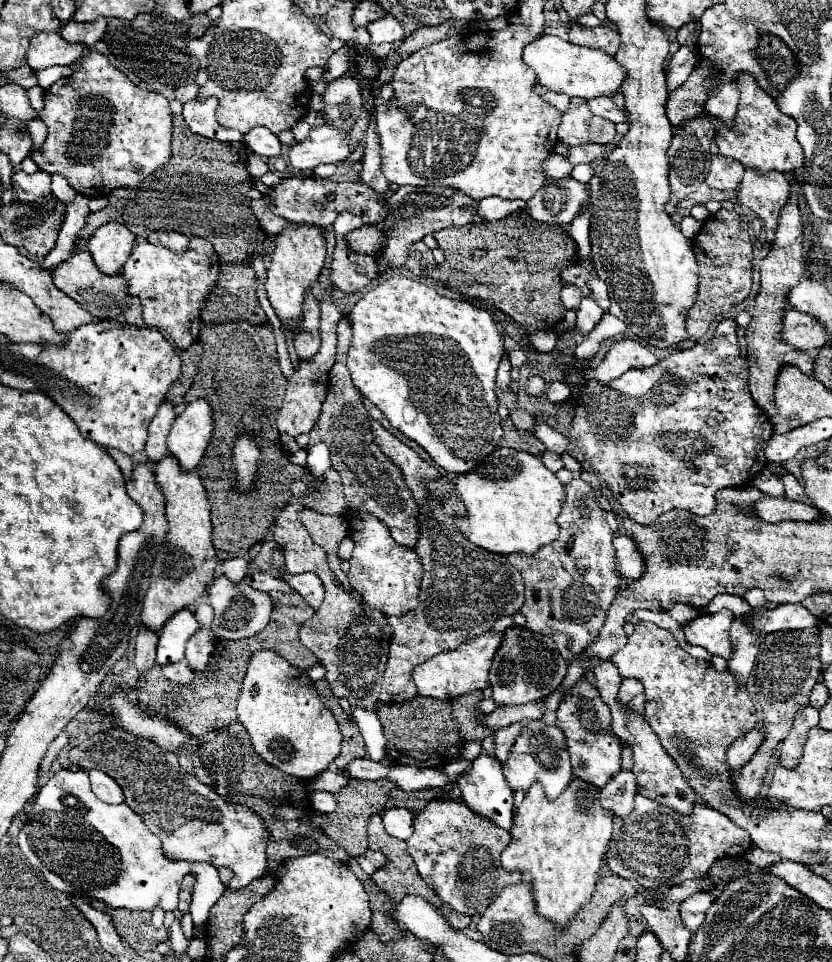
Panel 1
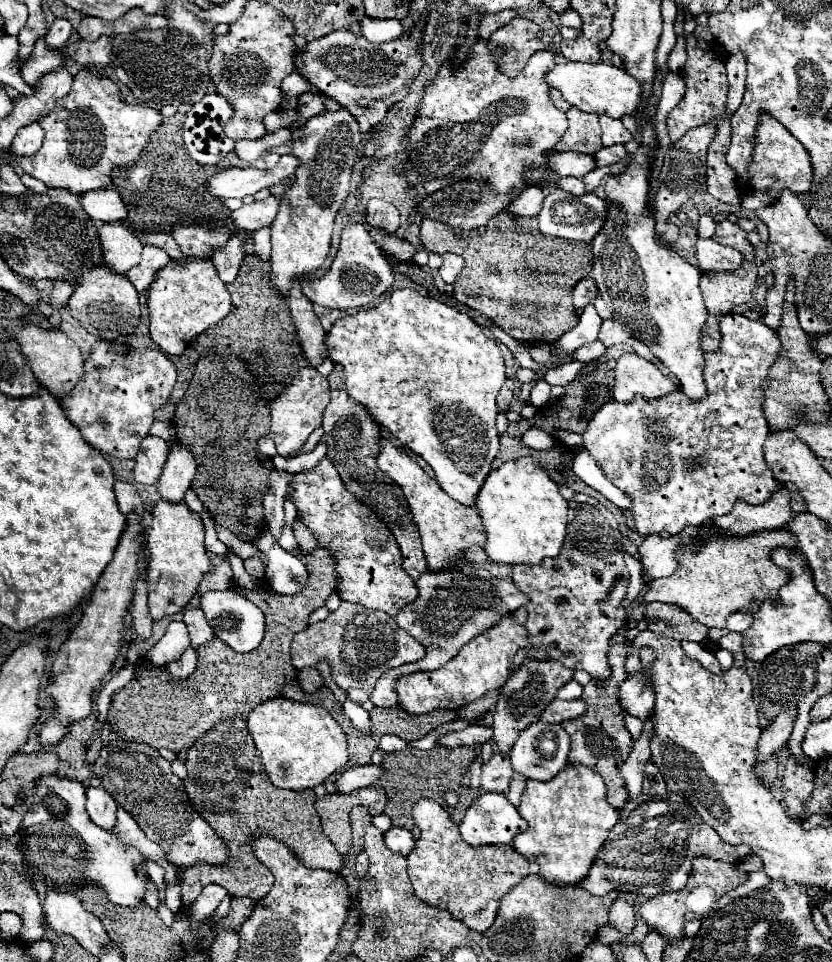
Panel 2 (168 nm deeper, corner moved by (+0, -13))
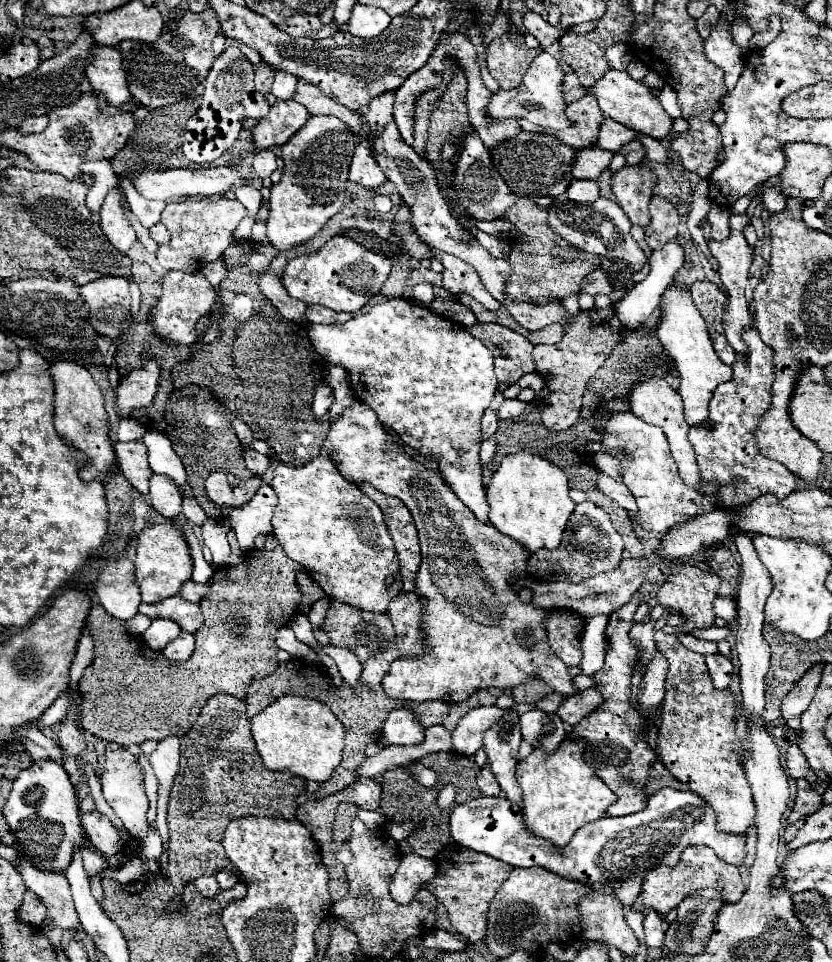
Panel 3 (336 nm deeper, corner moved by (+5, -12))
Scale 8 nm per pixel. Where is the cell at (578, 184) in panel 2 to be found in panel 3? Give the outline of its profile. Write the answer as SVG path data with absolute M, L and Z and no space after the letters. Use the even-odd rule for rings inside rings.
M572 180L566 194L574 202L590 202L590 200L594 202L600 196L594 180Z

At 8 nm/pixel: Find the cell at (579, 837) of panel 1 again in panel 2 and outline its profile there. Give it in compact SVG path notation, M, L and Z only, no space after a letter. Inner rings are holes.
M567 763L553 781L527 781L519 813L529 823L529 829L513 839L513 849L537 863L539 875L553 885L579 883L593 865L607 833L619 821L619 811L607 803L607 789L601 775L579 763Z

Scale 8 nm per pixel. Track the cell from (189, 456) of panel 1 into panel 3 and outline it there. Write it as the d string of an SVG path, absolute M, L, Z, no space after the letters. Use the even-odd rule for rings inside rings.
M152 474L150 478L150 502L164 518L176 518L180 514L182 496L176 482L164 474Z

